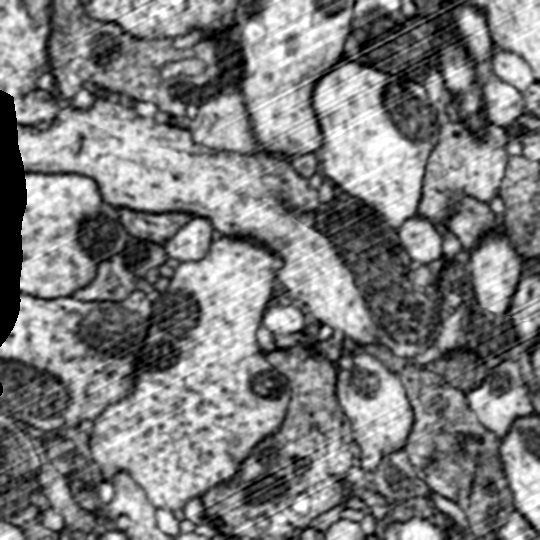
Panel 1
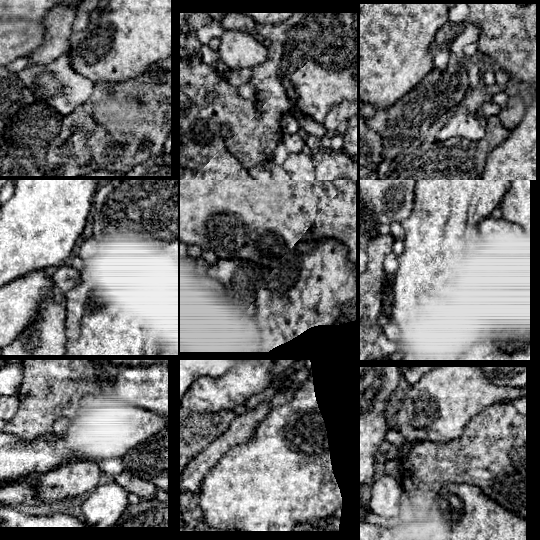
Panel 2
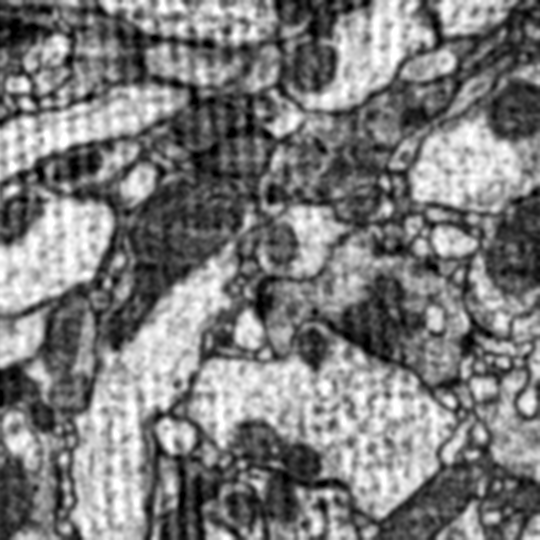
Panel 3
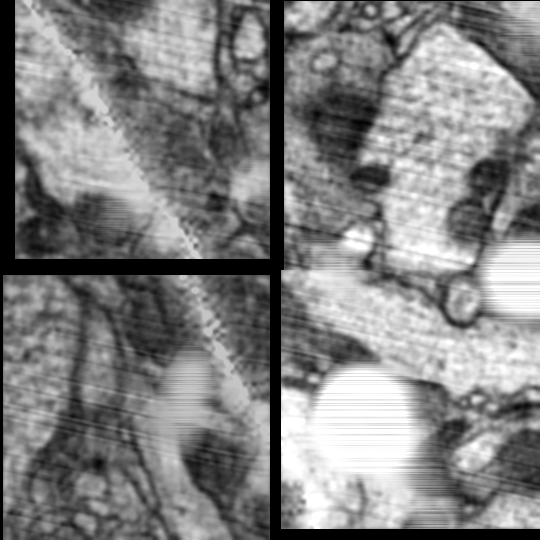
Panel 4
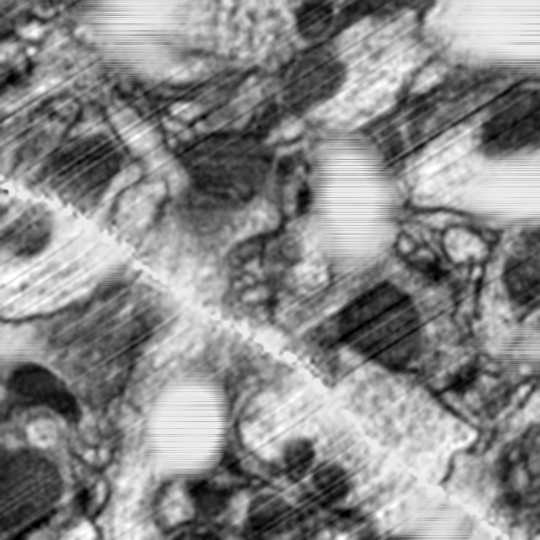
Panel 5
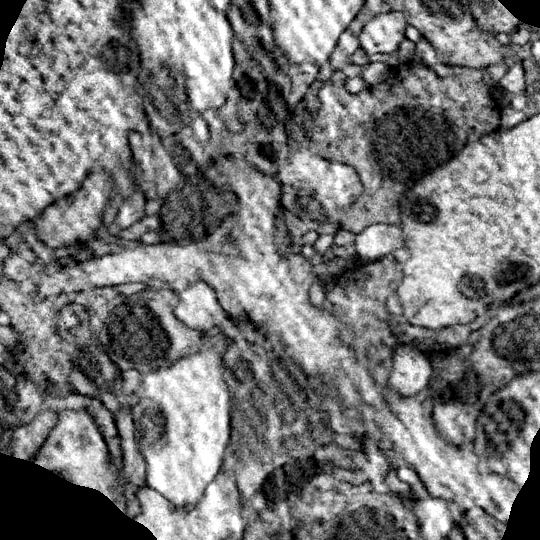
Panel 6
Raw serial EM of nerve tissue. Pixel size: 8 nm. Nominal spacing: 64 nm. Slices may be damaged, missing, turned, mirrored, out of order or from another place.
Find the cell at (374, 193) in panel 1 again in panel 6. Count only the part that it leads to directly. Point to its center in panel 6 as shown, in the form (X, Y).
(182, 417)

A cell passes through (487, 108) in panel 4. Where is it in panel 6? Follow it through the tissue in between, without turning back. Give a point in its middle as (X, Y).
(509, 207)

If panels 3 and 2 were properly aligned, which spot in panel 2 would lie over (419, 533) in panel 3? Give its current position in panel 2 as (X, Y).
(415, 126)

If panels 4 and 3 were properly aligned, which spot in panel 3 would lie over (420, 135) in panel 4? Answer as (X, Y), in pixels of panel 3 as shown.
(351, 406)

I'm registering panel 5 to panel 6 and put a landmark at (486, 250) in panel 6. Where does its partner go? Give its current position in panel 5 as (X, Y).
(339, 449)

